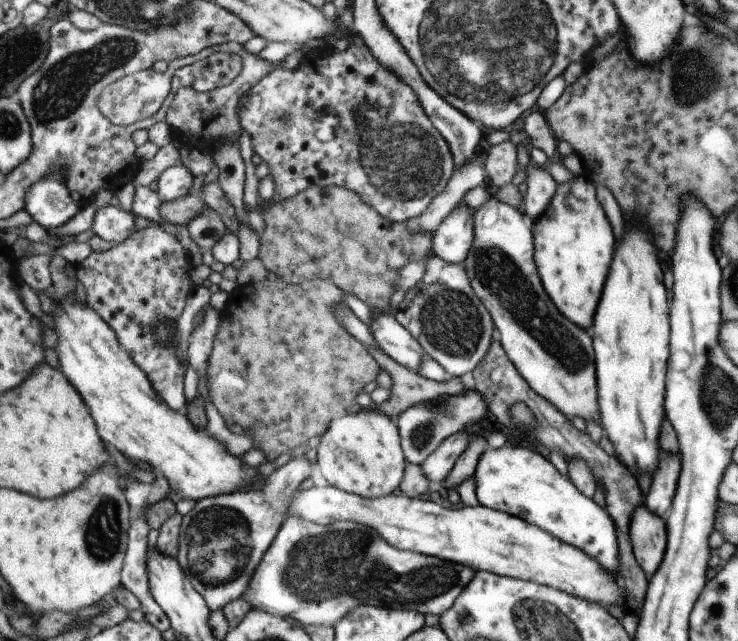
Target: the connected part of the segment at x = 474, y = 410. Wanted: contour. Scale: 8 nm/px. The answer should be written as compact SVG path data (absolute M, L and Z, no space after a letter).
M466 390L460 396L449 397L430 406L412 405L401 413L397 420L397 432L407 463L420 466L444 439L462 431L467 425L477 423L484 416L485 410L488 410L485 398L482 398L475 390Z

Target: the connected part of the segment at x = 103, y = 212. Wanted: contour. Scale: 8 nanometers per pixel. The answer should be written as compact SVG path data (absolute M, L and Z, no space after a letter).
M108 205L97 210L92 230L105 241L114 245L126 242L137 228L137 216L131 212L125 212L119 206Z

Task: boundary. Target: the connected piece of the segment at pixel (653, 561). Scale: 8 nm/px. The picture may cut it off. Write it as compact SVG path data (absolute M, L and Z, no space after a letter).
M641 504L632 513L629 527L634 560L644 574L651 576L657 570L665 550L665 526L657 514Z

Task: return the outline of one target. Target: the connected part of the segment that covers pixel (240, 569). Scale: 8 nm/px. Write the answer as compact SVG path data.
M303 455L273 471L263 491L211 496L197 501L184 516L177 560L212 612L243 598L263 556L289 518L290 498L311 472L313 466Z

